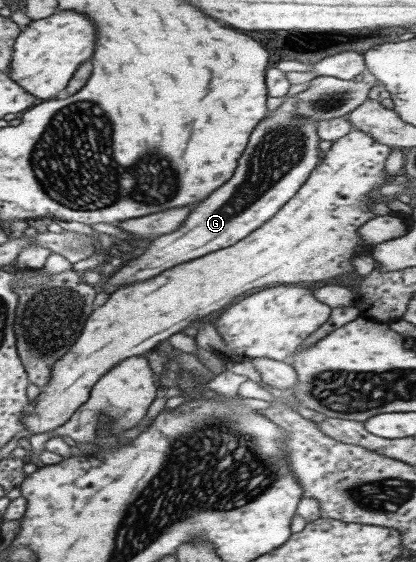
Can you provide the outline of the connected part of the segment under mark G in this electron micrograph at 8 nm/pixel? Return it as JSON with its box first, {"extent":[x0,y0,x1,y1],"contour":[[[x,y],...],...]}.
{"extent":[100,96,320,295],"contour":[[[293,96],[280,100],[280,106],[272,111],[271,115],[264,117],[256,128],[250,133],[248,144],[242,151],[242,156],[238,158],[238,166],[234,169],[232,176],[224,184],[215,188],[204,200],[198,202],[191,209],[190,214],[174,232],[158,235],[150,239],[150,247],[137,258],[132,258],[122,268],[118,267],[112,271],[110,276],[106,276],[105,286],[100,288],[100,295],[110,295],[120,286],[136,284],[136,281],[146,280],[158,276],[160,272],[173,268],[174,265],[184,264],[188,260],[200,259],[209,252],[214,252],[219,248],[232,246],[236,241],[243,239],[250,232],[255,231],[263,222],[275,214],[285,202],[288,202],[300,188],[300,185],[308,178],[310,171],[316,168],[320,161],[320,151],[316,134],[316,121],[297,116],[293,112],[295,101]]]}

